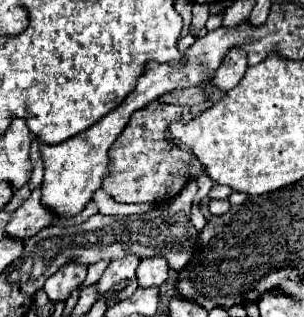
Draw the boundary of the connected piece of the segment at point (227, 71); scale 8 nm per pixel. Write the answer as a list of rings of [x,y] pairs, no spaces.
[[[231,49],[225,55],[221,67],[217,69],[217,79],[213,79],[213,85],[217,85],[223,91],[233,89],[243,79],[247,67],[249,67],[247,65],[247,53],[241,49]]]

